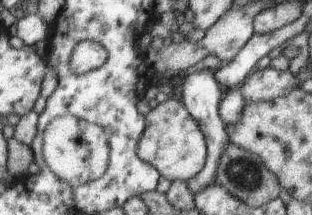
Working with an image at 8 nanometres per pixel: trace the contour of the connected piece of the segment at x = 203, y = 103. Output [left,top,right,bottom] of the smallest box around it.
[182,67,229,196]

